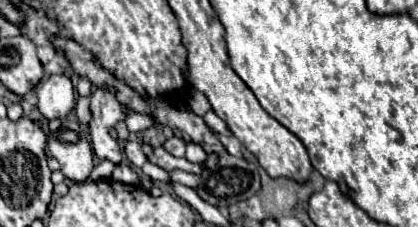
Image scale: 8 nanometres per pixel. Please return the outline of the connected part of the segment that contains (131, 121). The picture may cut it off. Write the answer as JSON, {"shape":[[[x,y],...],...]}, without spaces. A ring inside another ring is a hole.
{"shape":[[[131,112],[125,119],[125,123],[130,132],[142,132],[154,126],[154,120],[147,114]]]}

